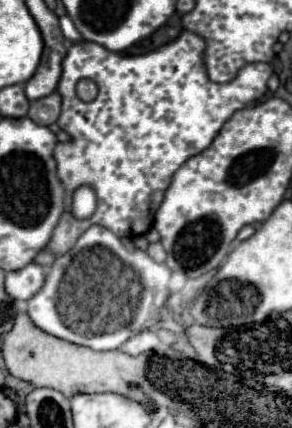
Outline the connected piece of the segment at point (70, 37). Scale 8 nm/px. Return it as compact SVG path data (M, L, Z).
M62 16L62 18L60 18L60 28L62 28L62 32L64 32L64 38L66 38L68 42L72 42L72 44L76 44L76 42L82 42L82 36L80 36L80 32L76 30L76 26L70 22L70 18L68 18L68 16Z

